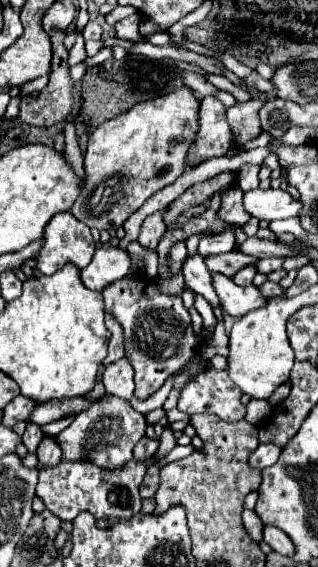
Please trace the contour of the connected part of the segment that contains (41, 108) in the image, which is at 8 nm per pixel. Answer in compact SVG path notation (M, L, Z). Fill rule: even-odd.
M55 31L51 35L53 43L53 61L51 61L51 79L37 97L25 95L19 105L19 119L37 127L49 127L61 123L69 117L73 105L73 83L69 79L67 67L67 49L63 47L65 31Z

